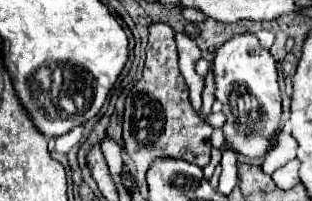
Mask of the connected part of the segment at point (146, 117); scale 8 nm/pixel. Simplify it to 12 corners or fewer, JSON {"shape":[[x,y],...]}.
{"shape":[[151,24],[127,94],[137,184],[155,156],[205,168],[213,128],[191,108],[171,26]]}

